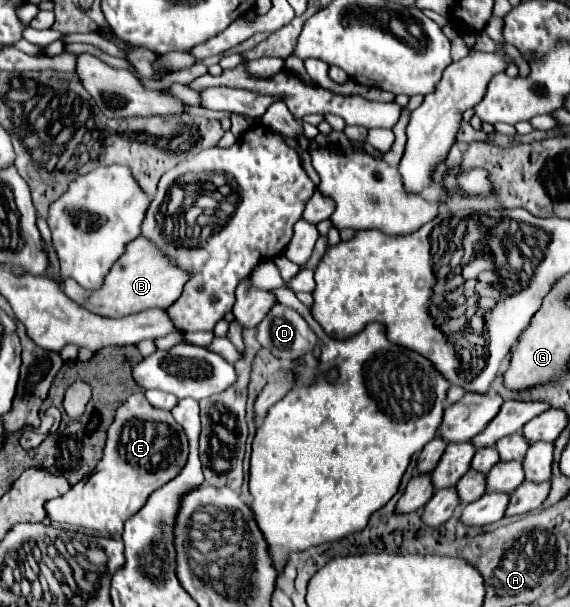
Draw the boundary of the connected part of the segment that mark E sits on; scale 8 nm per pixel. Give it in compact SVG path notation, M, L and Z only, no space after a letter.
M143 392L131 394L115 414L115 420L107 432L103 458L95 470L87 480L71 486L65 496L49 500L45 510L53 522L69 522L97 532L107 532L111 536L121 536L125 520L139 512L157 488L181 472L187 454L187 436L171 412L153 408Z

